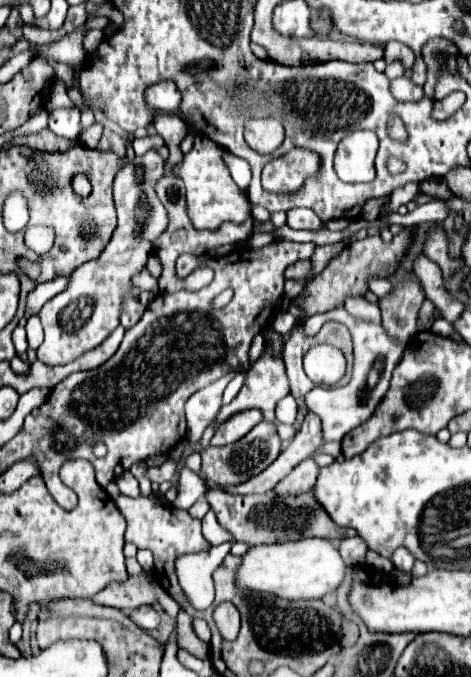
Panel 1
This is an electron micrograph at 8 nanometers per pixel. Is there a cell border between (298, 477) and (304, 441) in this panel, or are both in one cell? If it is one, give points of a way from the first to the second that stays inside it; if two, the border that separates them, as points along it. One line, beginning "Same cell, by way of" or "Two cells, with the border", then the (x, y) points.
Two cells, with the border (275, 488), (293, 468), (296, 468), (303, 460), (312, 457)

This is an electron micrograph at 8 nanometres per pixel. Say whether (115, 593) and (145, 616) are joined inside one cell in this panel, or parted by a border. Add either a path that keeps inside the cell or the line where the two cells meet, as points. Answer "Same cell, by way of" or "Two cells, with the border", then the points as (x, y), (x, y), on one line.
Two cells, with the border (130, 617), (130, 613), (134, 609), (137, 609), (142, 605), (152, 605)

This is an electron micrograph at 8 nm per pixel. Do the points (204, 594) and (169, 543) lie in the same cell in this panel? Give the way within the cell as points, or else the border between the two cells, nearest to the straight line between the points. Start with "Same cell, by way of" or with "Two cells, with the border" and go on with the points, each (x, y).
Two cells, with the border (188, 598), (179, 584), (176, 573), (177, 558), (187, 554), (204, 552), (211, 545)

